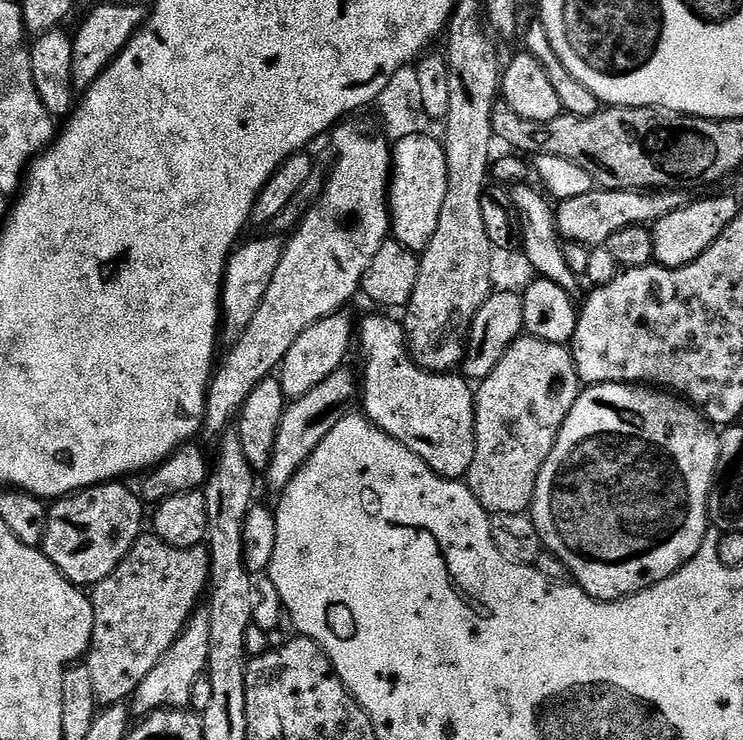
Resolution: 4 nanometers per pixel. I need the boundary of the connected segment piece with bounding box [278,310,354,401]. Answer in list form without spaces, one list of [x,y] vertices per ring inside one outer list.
[[[341,310],[322,318],[314,326],[310,326],[302,334],[298,334],[298,339],[290,350],[286,350],[286,358],[280,363],[278,369],[278,379],[285,397],[289,401],[302,398],[314,386],[326,382],[330,374],[334,374],[340,368],[345,367],[344,359],[348,356],[348,347],[354,344],[354,320],[347,316],[347,311]]]

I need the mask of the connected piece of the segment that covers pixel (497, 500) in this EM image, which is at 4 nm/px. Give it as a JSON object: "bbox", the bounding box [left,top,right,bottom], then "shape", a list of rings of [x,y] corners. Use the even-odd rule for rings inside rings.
{"bbox":[466,334,581,514],"shape":[[[527,334],[515,340],[493,372],[479,381],[474,392],[476,445],[466,483],[489,514],[527,513],[531,509],[538,474],[581,391],[571,351],[563,344],[542,342]]]}

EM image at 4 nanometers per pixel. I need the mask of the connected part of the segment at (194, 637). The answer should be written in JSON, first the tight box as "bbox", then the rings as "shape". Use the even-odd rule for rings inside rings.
{"bbox":[130,610,210,717],"shape":[[[207,610],[193,612],[183,634],[166,650],[166,654],[142,678],[138,690],[130,698],[130,708],[137,717],[149,716],[151,712],[159,712],[162,708],[187,709],[192,702],[192,687],[200,676],[208,671],[208,655],[210,654],[210,614]]]}

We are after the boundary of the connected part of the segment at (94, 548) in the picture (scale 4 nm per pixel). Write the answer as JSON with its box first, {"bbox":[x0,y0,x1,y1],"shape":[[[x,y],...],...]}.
{"bbox":[42,482,146,586],"shape":[[[109,482],[96,484],[93,488],[83,488],[81,492],[73,492],[71,496],[61,496],[48,509],[48,521],[46,522],[46,534],[42,551],[44,555],[54,562],[54,566],[71,584],[77,586],[95,586],[109,576],[120,565],[122,558],[142,535],[142,529],[146,524],[146,505],[135,491],[127,488],[124,482]]]}

